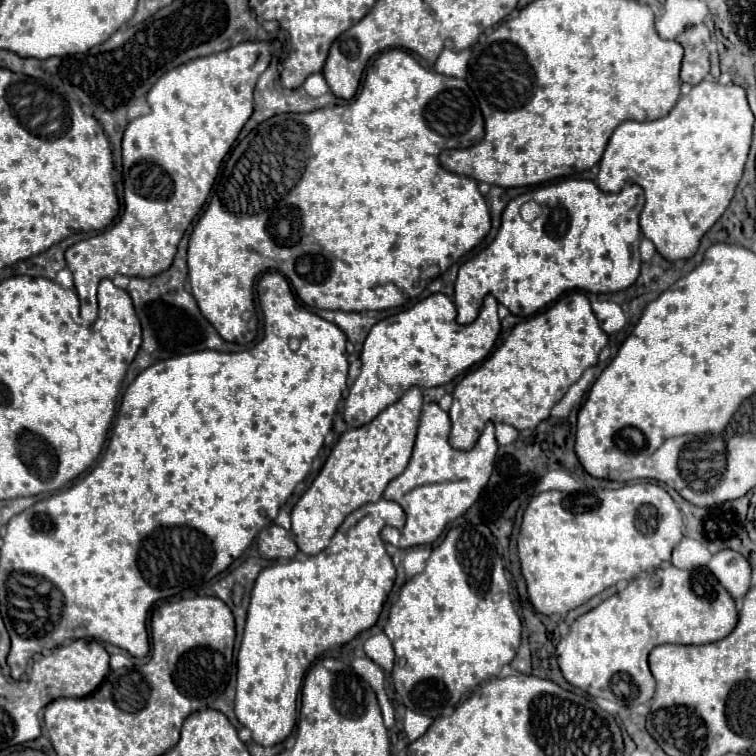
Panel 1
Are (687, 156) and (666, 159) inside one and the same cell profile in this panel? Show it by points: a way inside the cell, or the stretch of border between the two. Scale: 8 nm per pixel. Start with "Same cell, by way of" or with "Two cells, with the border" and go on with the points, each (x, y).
Same cell, by way of (676, 174)

